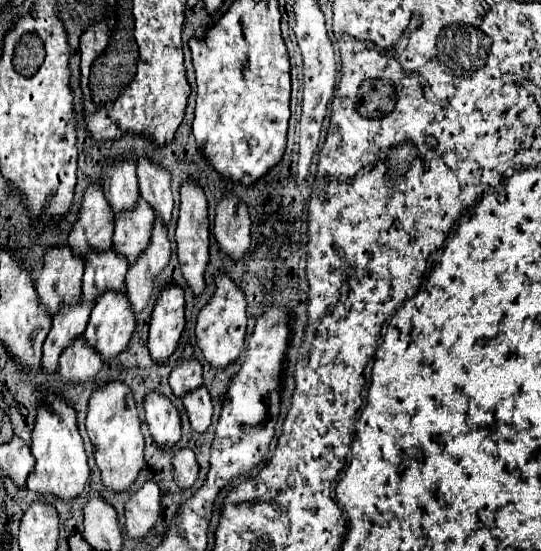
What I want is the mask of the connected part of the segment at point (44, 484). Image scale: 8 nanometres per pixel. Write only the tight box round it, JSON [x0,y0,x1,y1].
[26,394,90,504]

